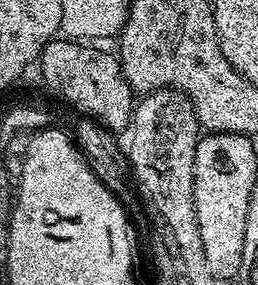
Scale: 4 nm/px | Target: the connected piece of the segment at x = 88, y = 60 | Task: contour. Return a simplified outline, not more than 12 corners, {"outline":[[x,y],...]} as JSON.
{"outline":[[74,39],[44,72],[72,103],[120,134],[134,93],[119,59]]}

